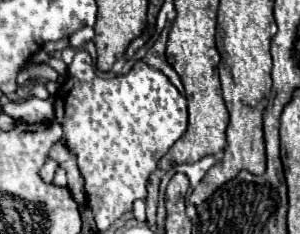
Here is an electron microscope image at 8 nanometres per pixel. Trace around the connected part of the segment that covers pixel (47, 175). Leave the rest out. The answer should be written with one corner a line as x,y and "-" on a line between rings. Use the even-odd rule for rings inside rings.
46,161
44,165
42,165
42,169
38,169
38,175
42,177
42,181
46,181
46,183
52,183
54,181
54,175
56,175
56,161

